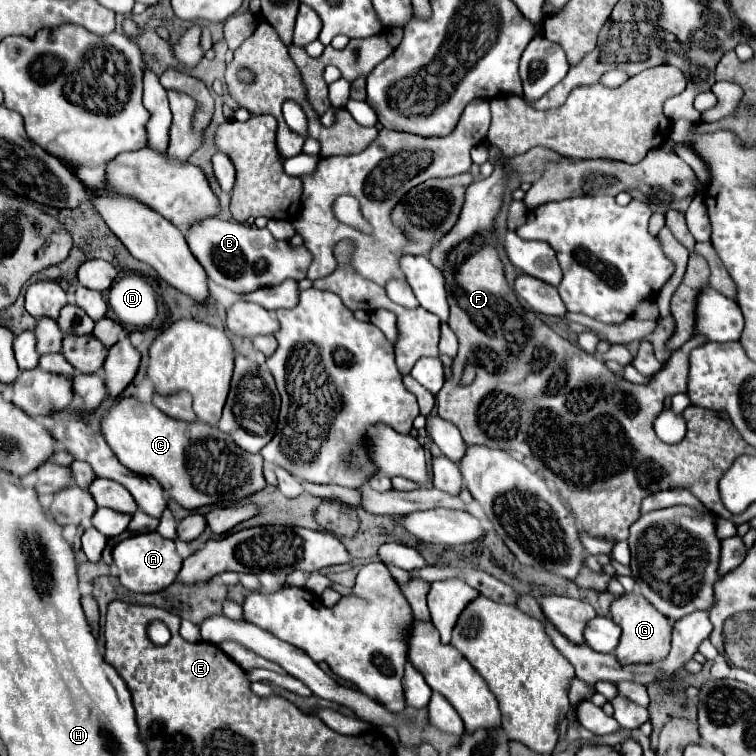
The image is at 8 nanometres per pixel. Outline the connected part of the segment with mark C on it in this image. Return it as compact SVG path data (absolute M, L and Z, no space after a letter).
M134 397L120 399L102 419L102 435L118 461L134 471L136 475L148 475L154 477L162 489L184 509L200 509L204 505L216 505L220 501L238 501L244 497L250 497L266 487L264 475L262 475L262 457L252 455L248 451L242 451L236 443L232 443L230 435L224 435L218 427L210 427L202 421L186 423L172 419L164 415L160 409L156 409L150 403L140 403Z

